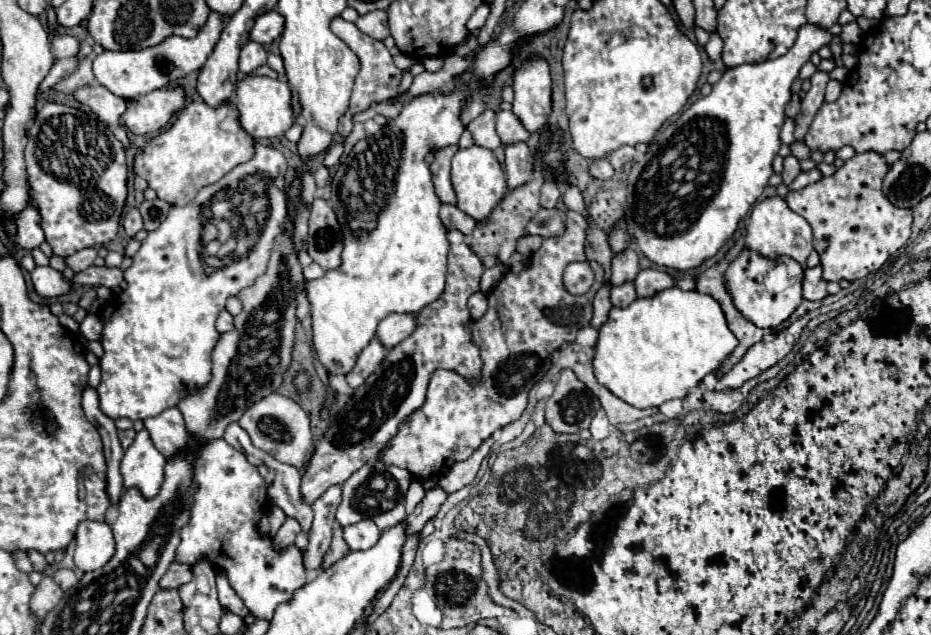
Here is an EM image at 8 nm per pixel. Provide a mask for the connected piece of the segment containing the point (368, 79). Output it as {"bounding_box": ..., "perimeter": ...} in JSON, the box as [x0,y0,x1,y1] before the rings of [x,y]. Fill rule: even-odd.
{"bounding_box":[331,18,403,114],"perimeter":[[[335,18],[331,22],[331,30],[359,56],[361,60],[361,70],[355,78],[355,86],[353,86],[353,96],[351,96],[351,104],[349,104],[349,114],[359,114],[363,110],[367,110],[371,104],[375,102],[385,102],[387,98],[395,96],[399,92],[399,84],[401,84],[401,76],[403,72],[393,64],[393,58],[389,54],[389,50],[385,48],[385,44],[381,40],[371,40],[367,34],[359,32],[359,28],[355,28],[355,24],[345,22],[343,18]]]}

